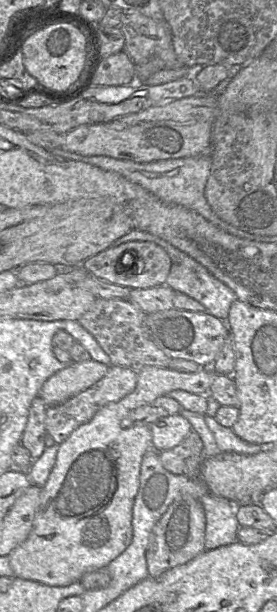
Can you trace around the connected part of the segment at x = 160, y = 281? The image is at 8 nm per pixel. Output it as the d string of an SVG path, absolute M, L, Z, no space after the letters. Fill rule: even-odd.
M130 241L108 249L86 259L82 268L97 278L129 288L148 289L165 285L171 268L168 253L150 241Z

